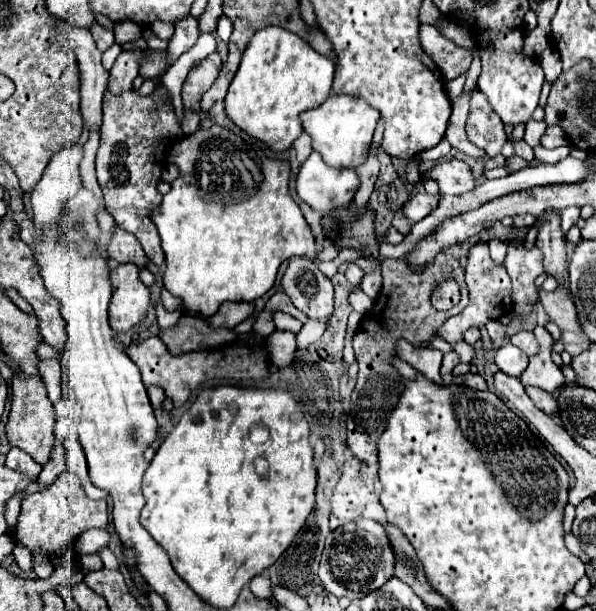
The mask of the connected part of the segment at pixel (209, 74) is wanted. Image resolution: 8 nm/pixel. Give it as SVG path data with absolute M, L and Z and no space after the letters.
M212 53L196 69L192 69L188 73L184 87L182 87L182 101L184 101L186 109L196 109L200 113L200 105L198 105L200 97L214 83L220 67L222 67L222 61L220 61L218 53Z

